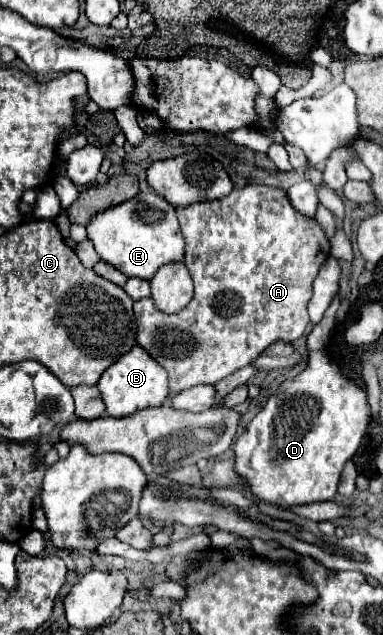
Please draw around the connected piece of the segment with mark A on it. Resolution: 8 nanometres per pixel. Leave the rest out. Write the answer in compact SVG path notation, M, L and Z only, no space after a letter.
M246 185L242 189L234 189L230 195L226 197L220 197L220 199L214 199L214 201L200 201L200 203L192 203L192 205L186 205L186 207L178 207L176 209L178 213L178 221L182 225L182 233L184 233L184 239L186 239L186 267L194 279L194 299L190 301L190 305L186 305L180 313L174 313L174 315L164 315L162 311L158 311L152 303L152 299L140 299L134 303L134 313L136 313L136 321L138 321L138 343L164 367L168 369L168 379L170 379L170 391L172 393L178 393L178 391L184 391L188 387L194 387L194 385L200 385L200 383L216 383L220 379L224 379L226 375L238 371L240 367L246 367L252 363L254 357L258 357L258 353L262 353L262 349L266 349L268 345L276 343L276 341L296 341L298 337L304 335L310 319L308 319L308 311L306 311L306 305L312 297L312 283L318 275L318 269L322 265L322 261L326 261L328 253L330 253L330 243L328 243L328 237L324 235L322 227L310 219L310 217L304 217L302 213L298 213L286 191L284 189L278 189L278 187L268 187L268 185Z

